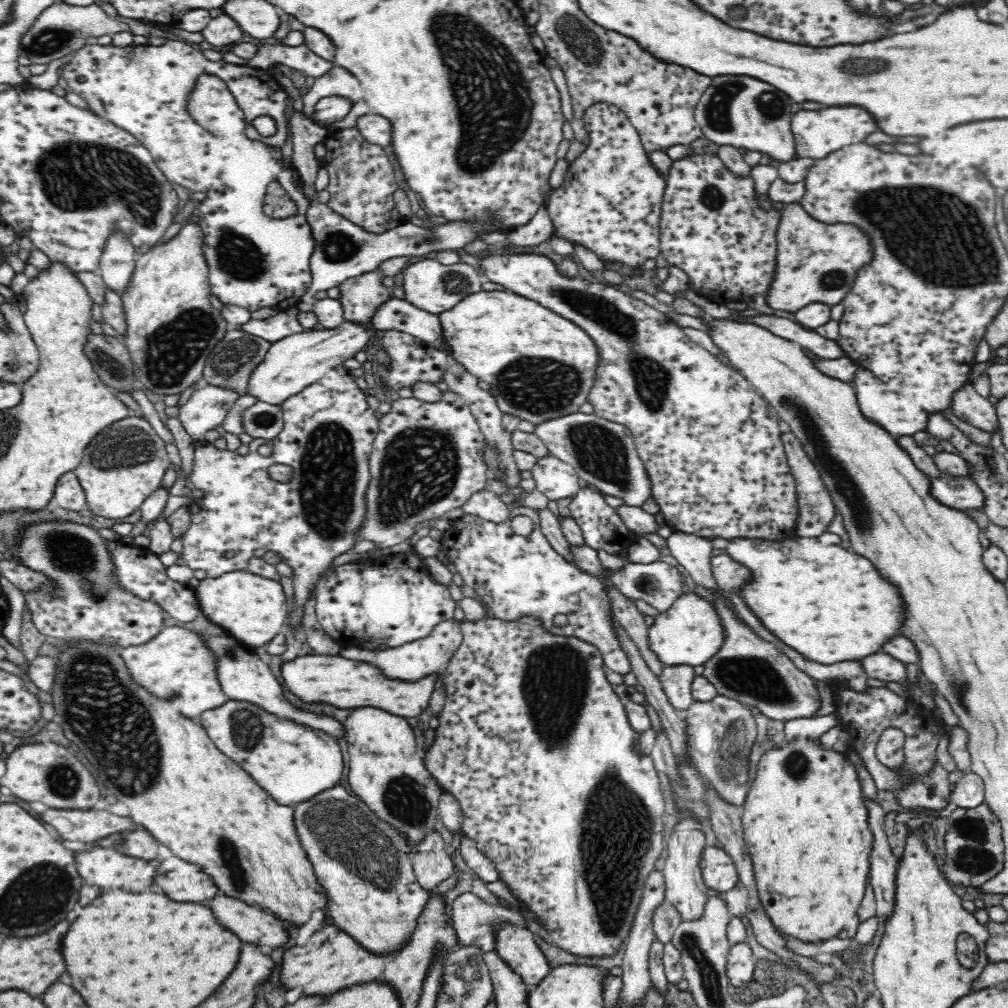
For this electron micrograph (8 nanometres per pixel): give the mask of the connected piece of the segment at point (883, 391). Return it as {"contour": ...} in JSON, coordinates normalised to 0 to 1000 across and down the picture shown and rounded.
{"contour":[[[852,364],[847,369],[847,375],[843,378],[849,389],[851,404],[855,408],[855,412],[865,418],[869,422],[873,422],[877,427],[887,433],[898,431],[905,433],[911,427],[918,427],[919,419],[921,419],[921,410],[913,405],[909,405],[901,395],[893,395],[887,389],[881,387],[878,379],[875,379],[866,371],[865,368]]]}

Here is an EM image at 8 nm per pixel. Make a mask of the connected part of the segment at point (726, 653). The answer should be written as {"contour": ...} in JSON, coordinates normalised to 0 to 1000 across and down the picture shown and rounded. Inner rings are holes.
{"contour":[[[712,596],[709,601],[711,601],[713,615],[719,625],[719,634],[716,641],[712,643],[712,647],[696,659],[697,667],[695,670],[710,682],[711,688],[727,692],[739,699],[749,700],[762,712],[768,714],[780,716],[786,712],[804,712],[810,706],[810,702],[813,702],[812,687],[808,682],[809,674],[792,665],[787,656],[778,651],[776,647],[772,647],[764,637],[758,637],[740,619],[730,615],[724,598]]]}

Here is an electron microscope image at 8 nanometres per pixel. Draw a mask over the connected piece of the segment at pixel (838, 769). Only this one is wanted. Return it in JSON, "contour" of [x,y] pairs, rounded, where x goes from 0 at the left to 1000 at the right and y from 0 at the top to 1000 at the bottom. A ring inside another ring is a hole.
{"contour":[[[790,734],[756,749],[750,773],[736,801],[735,818],[746,850],[754,899],[780,933],[784,930],[805,936],[823,933],[849,911],[862,875],[861,851],[865,843],[865,824],[861,823],[856,788],[840,749],[815,744],[811,734]]]}

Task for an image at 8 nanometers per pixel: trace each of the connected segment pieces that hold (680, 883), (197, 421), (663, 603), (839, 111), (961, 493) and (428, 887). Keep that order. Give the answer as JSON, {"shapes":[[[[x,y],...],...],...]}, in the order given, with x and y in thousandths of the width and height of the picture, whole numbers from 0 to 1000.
{"shapes":[[[[688,811],[679,812],[670,819],[663,834],[663,850],[660,850],[660,859],[656,864],[659,871],[660,893],[671,900],[676,914],[692,913],[699,904],[702,895],[702,880],[698,877],[694,862],[694,849],[700,839],[698,826],[694,823],[694,814]]],[[[200,379],[192,385],[187,399],[178,404],[176,415],[181,419],[185,429],[191,435],[193,439],[197,439],[202,437],[202,431],[205,427],[219,423],[221,415],[236,395],[237,392],[234,389]]],[[[623,557],[618,565],[605,567],[604,571],[608,581],[615,583],[624,595],[635,593],[655,607],[663,605],[677,590],[677,571],[661,558],[629,560]]],[[[835,105],[835,107],[817,107],[817,109],[796,107],[786,113],[784,123],[791,155],[807,158],[816,158],[820,153],[833,149],[841,143],[855,141],[861,133],[871,129],[867,117],[853,105]]],[[[933,470],[923,473],[921,487],[927,495],[942,504],[970,504],[974,506],[976,489],[962,472],[946,472],[944,470]]],[[[432,823],[414,837],[414,843],[416,846],[407,850],[411,869],[421,884],[429,886],[437,875],[451,867],[452,859],[440,844],[438,829]]]]}

